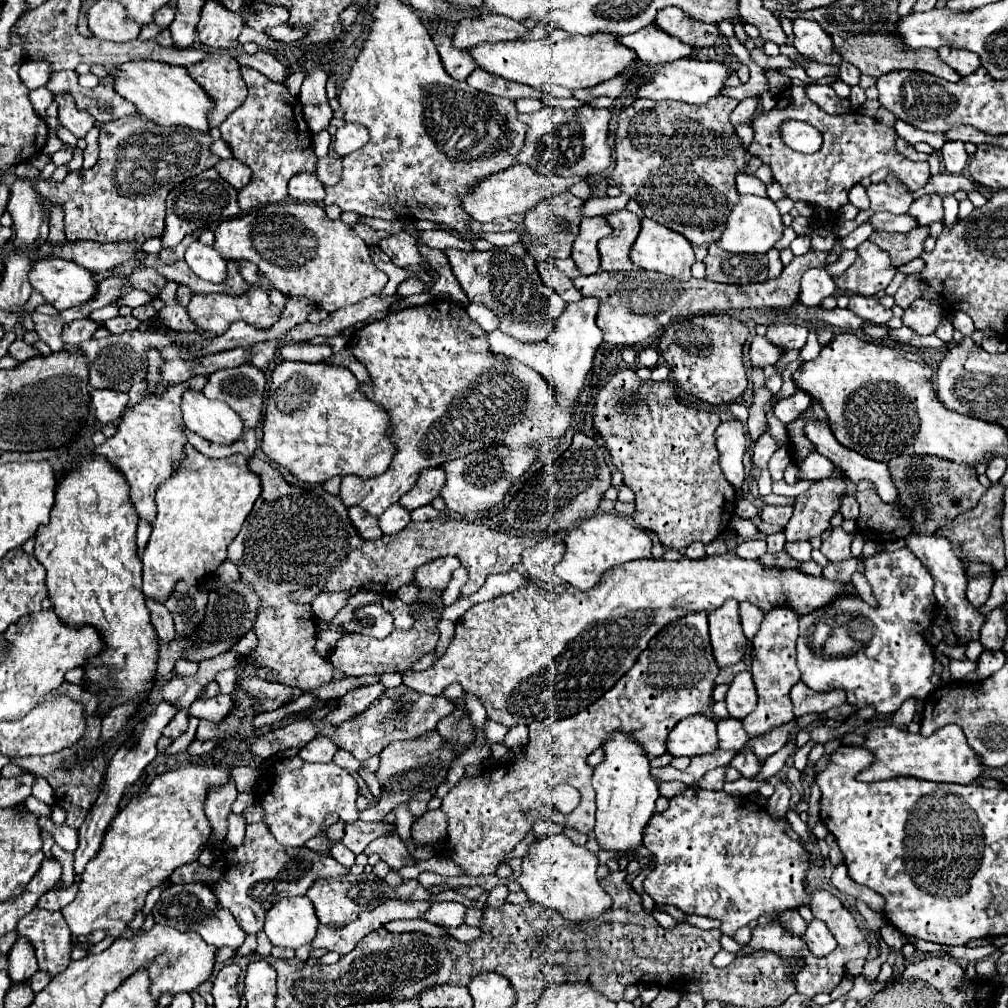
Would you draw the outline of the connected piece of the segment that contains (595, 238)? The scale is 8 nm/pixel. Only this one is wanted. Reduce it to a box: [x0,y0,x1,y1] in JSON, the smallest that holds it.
[571,216,611,276]

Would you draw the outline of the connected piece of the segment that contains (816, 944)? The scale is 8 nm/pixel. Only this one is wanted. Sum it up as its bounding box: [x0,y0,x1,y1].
[803,918,835,956]

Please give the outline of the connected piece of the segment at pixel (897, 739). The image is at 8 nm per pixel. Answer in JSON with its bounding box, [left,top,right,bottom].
[857,726,983,784]

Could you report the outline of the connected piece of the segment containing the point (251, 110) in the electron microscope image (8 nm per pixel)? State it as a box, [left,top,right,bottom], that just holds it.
[219,66,317,210]

